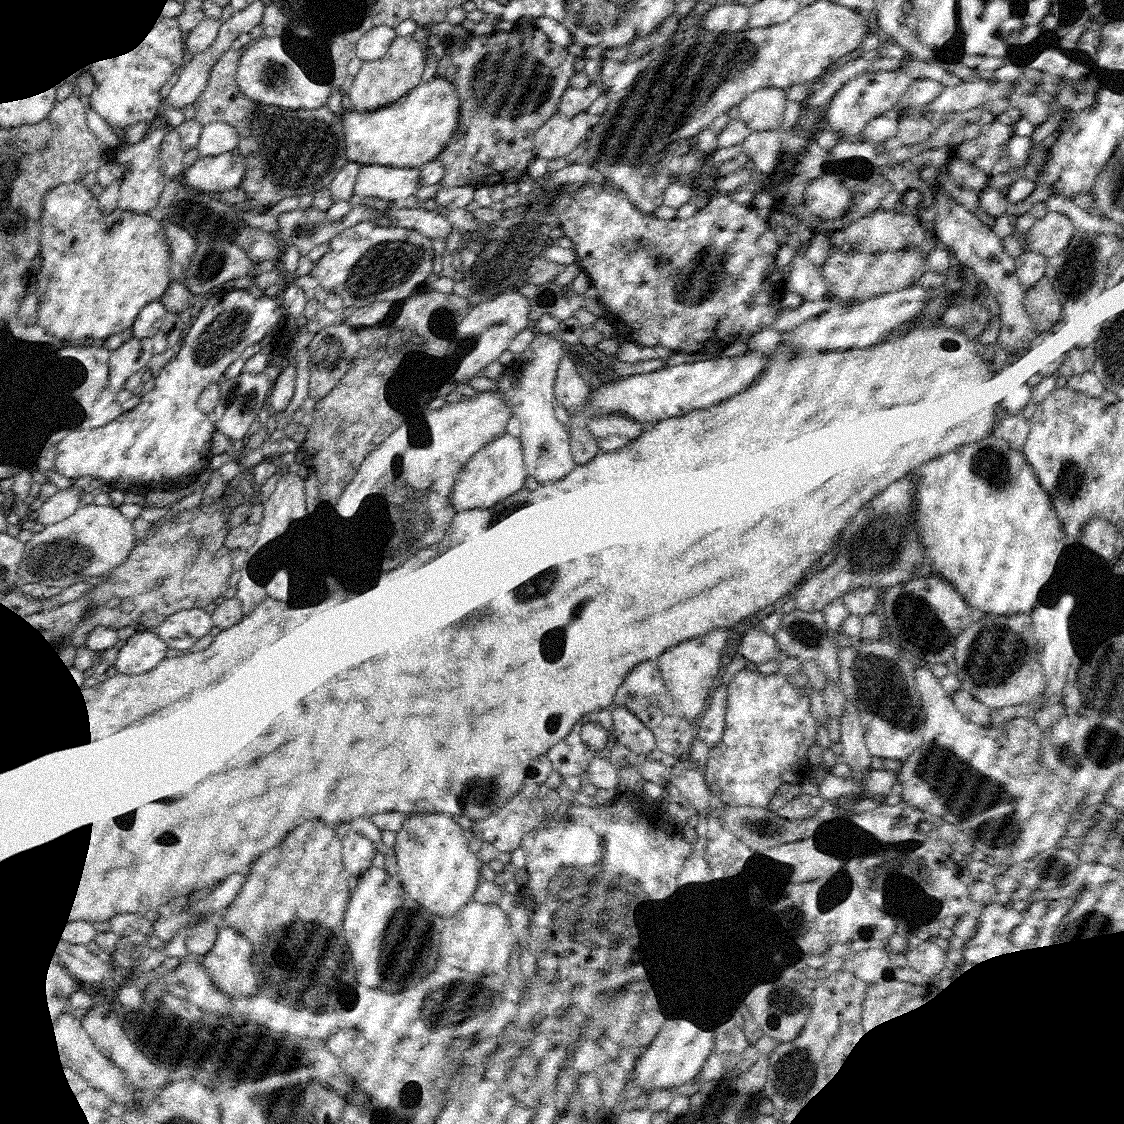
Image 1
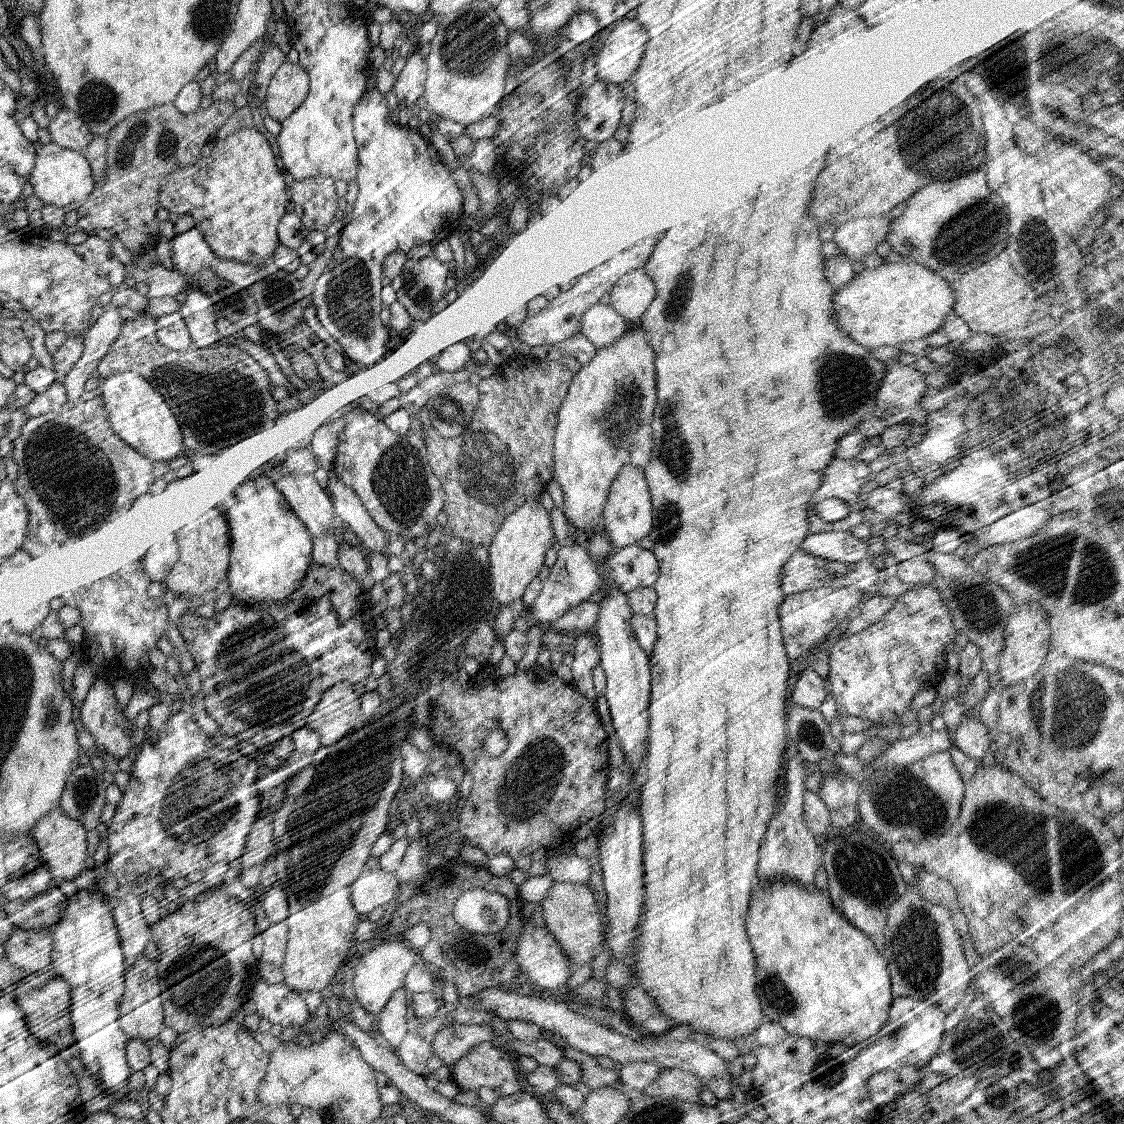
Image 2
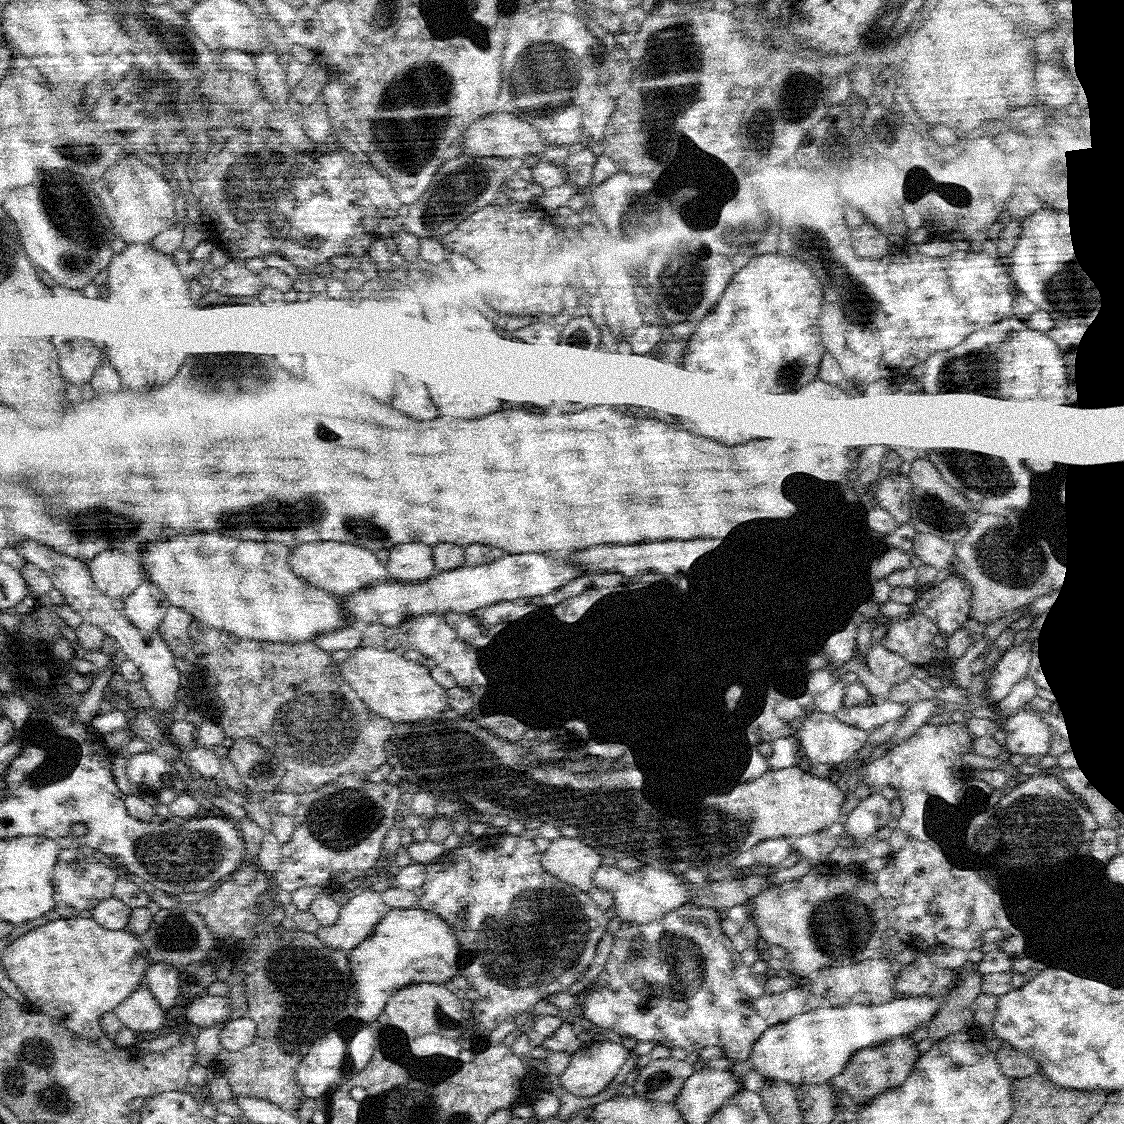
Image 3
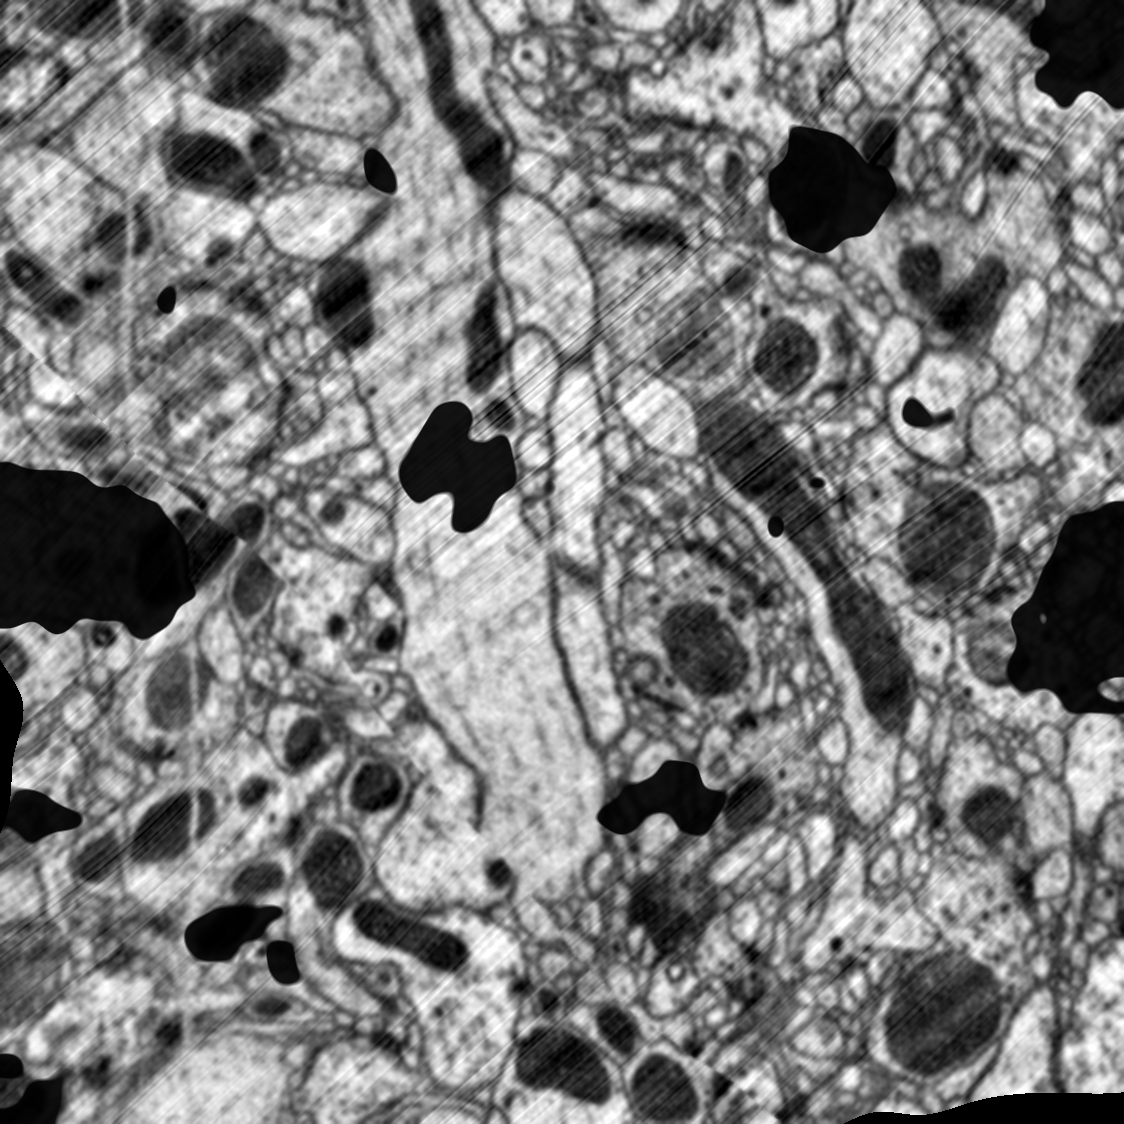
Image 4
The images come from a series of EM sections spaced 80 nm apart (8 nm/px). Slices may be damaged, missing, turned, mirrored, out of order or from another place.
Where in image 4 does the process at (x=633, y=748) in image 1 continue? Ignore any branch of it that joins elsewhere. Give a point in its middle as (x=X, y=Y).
(x=362, y=463)

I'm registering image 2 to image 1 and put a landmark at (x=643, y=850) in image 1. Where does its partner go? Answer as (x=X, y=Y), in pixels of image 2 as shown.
(x=978, y=494)

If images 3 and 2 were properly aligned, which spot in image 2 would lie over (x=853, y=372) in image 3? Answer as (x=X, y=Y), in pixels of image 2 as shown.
(x=769, y=1057)

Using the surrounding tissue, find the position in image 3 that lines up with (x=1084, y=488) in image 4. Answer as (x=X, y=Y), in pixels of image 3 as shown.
(x=487, y=1087)

